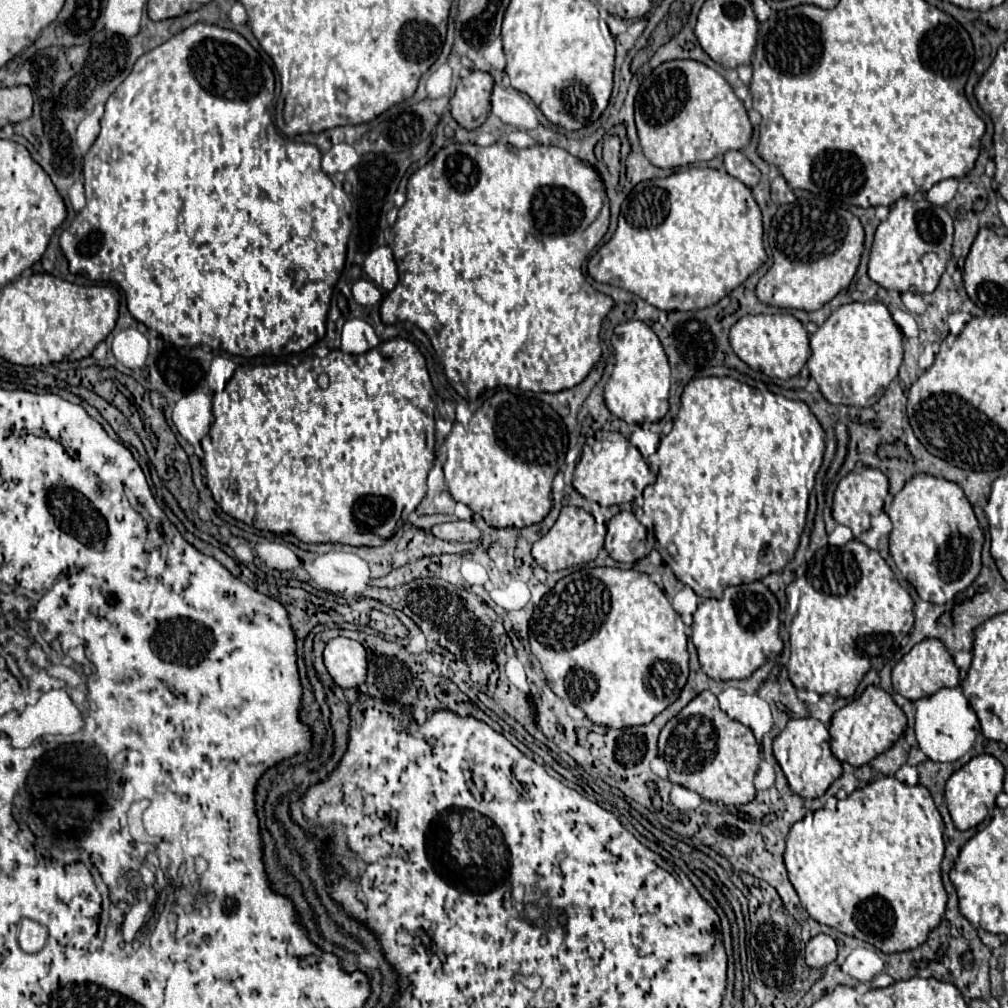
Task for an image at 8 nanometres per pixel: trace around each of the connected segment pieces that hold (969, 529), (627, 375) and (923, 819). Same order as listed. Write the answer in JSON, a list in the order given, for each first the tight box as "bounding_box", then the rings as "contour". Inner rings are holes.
[{"bounding_box":[888,473,984,605],"contour":[[[926,473],[914,475],[892,497],[888,517],[892,521],[890,555],[920,599],[942,605],[952,601],[978,577],[984,533],[964,491],[954,481]]]},{"bounding_box":[604,321,670,423],"contour":[[[628,321],[614,327],[612,347],[616,365],[604,389],[606,407],[626,423],[656,423],[668,413],[670,365],[656,333],[642,321]]]},{"bounding_box":[784,777,946,953],"contour":[[[882,777],[878,781],[868,783],[862,789],[856,789],[854,793],[848,795],[848,799],[838,801],[838,805],[834,809],[818,809],[814,813],[808,813],[804,819],[796,821],[790,827],[790,833],[786,839],[784,861],[786,861],[790,883],[794,885],[796,893],[802,901],[802,907],[808,911],[808,915],[812,919],[816,919],[822,925],[830,925],[844,935],[852,935],[860,941],[866,941],[866,943],[874,945],[876,949],[880,949],[882,953],[910,951],[926,941],[928,933],[942,921],[942,915],[946,909],[946,891],[944,891],[944,885],[940,879],[940,863],[945,854],[943,831],[944,823],[942,823],[940,811],[936,809],[934,801],[930,797],[930,791],[924,785],[906,785],[906,783],[900,783],[896,777]]]}]

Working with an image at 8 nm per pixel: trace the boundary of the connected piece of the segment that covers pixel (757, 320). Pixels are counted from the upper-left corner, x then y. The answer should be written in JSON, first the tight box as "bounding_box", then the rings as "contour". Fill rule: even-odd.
{"bounding_box":[730,313,810,379],"contour":[[[790,313],[744,315],[730,329],[730,345],[746,365],[762,371],[768,377],[780,379],[790,379],[798,375],[810,357],[808,331]]]}

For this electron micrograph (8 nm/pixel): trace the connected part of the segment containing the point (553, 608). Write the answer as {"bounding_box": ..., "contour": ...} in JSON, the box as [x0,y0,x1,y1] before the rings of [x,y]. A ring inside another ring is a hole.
{"bounding_box":[530,567,688,727],"contour":[[[582,567],[578,571],[574,571],[572,575],[560,579],[554,589],[550,593],[546,593],[542,597],[542,601],[538,603],[538,607],[534,609],[532,621],[530,621],[530,651],[536,655],[536,659],[540,661],[544,675],[548,679],[550,689],[564,701],[570,701],[574,705],[578,705],[590,721],[598,723],[598,725],[606,725],[606,727],[634,727],[634,725],[646,725],[650,723],[658,713],[662,713],[670,703],[674,703],[682,691],[682,687],[686,685],[688,679],[688,649],[686,649],[686,625],[682,623],[680,615],[672,609],[668,597],[656,587],[656,583],[650,581],[650,577],[646,573],[638,573],[638,571],[624,571],[624,569],[616,569],[616,567]]]}

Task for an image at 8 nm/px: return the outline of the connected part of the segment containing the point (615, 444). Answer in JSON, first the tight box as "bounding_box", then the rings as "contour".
{"bounding_box":[574,431,654,507],"contour":[[[596,431],[586,439],[582,459],[574,471],[574,489],[588,501],[596,501],[602,507],[634,501],[643,493],[646,485],[654,483],[654,473],[648,469],[640,451],[620,433]]]}

